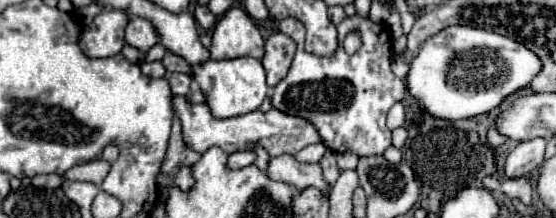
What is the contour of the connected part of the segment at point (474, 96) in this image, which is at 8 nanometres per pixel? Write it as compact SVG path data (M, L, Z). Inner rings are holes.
M449 26L419 46L409 62L405 84L427 114L443 120L463 120L493 110L505 96L525 88L539 70L539 58L511 38L473 26Z

